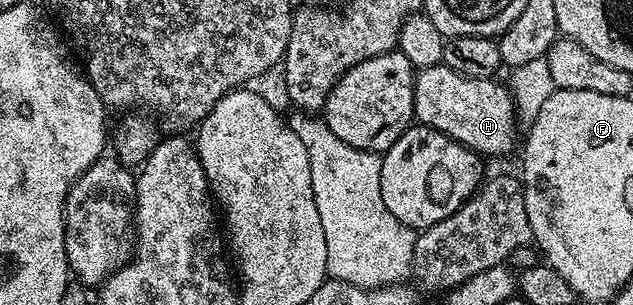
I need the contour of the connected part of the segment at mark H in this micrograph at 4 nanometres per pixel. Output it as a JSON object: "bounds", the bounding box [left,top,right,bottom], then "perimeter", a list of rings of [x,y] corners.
{"bounds":[414,66,517,157],"perimeter":[[[446,66],[421,67],[416,73],[416,84],[414,93],[414,119],[417,124],[425,127],[433,127],[442,133],[446,133],[454,141],[458,141],[464,147],[469,147],[481,157],[487,155],[508,155],[512,146],[517,146],[516,127],[516,106],[512,100],[512,93],[503,82],[495,83],[495,78],[475,79],[466,77],[454,69]]]}

